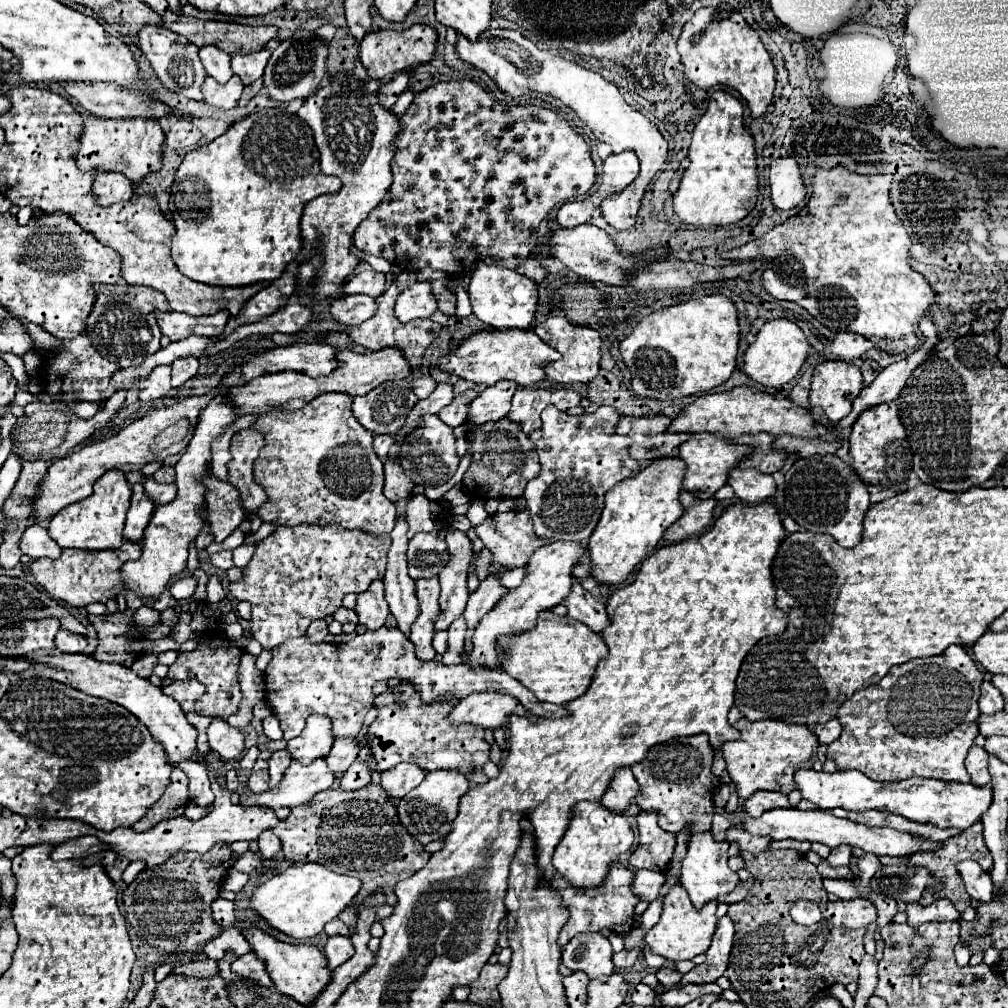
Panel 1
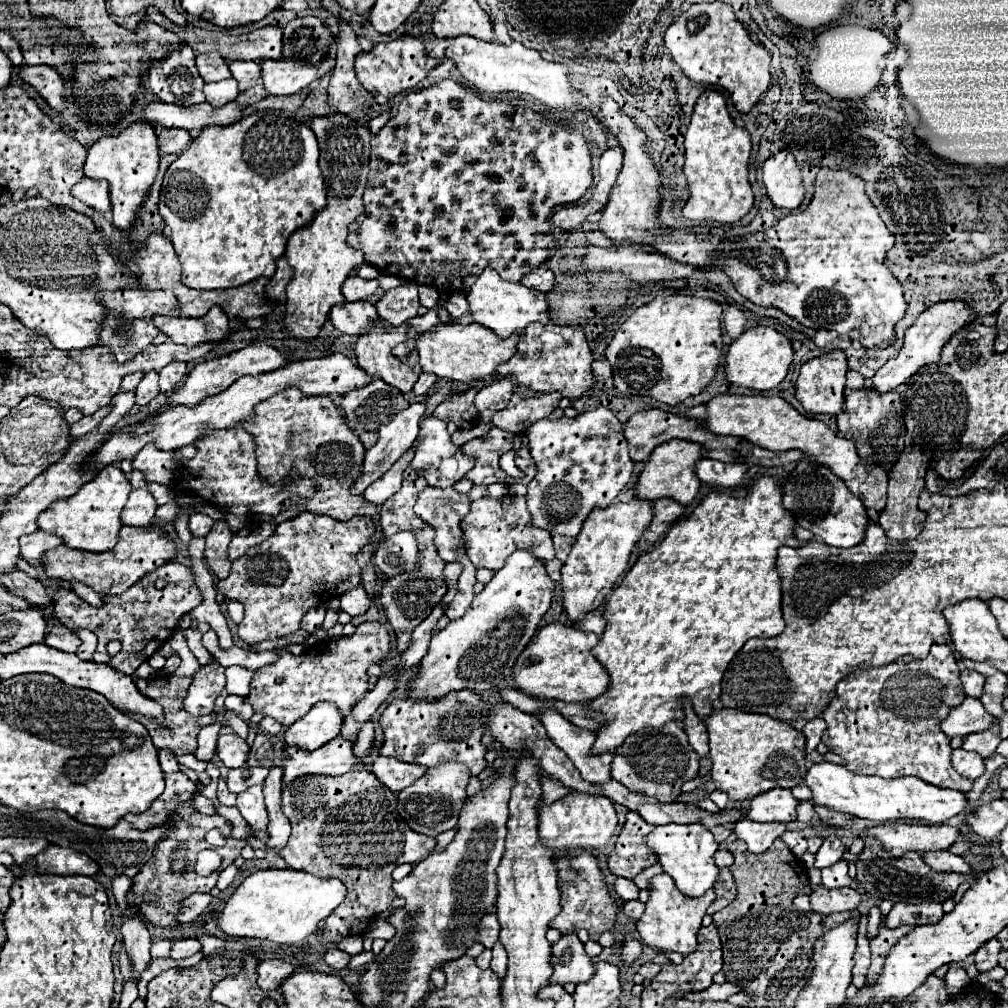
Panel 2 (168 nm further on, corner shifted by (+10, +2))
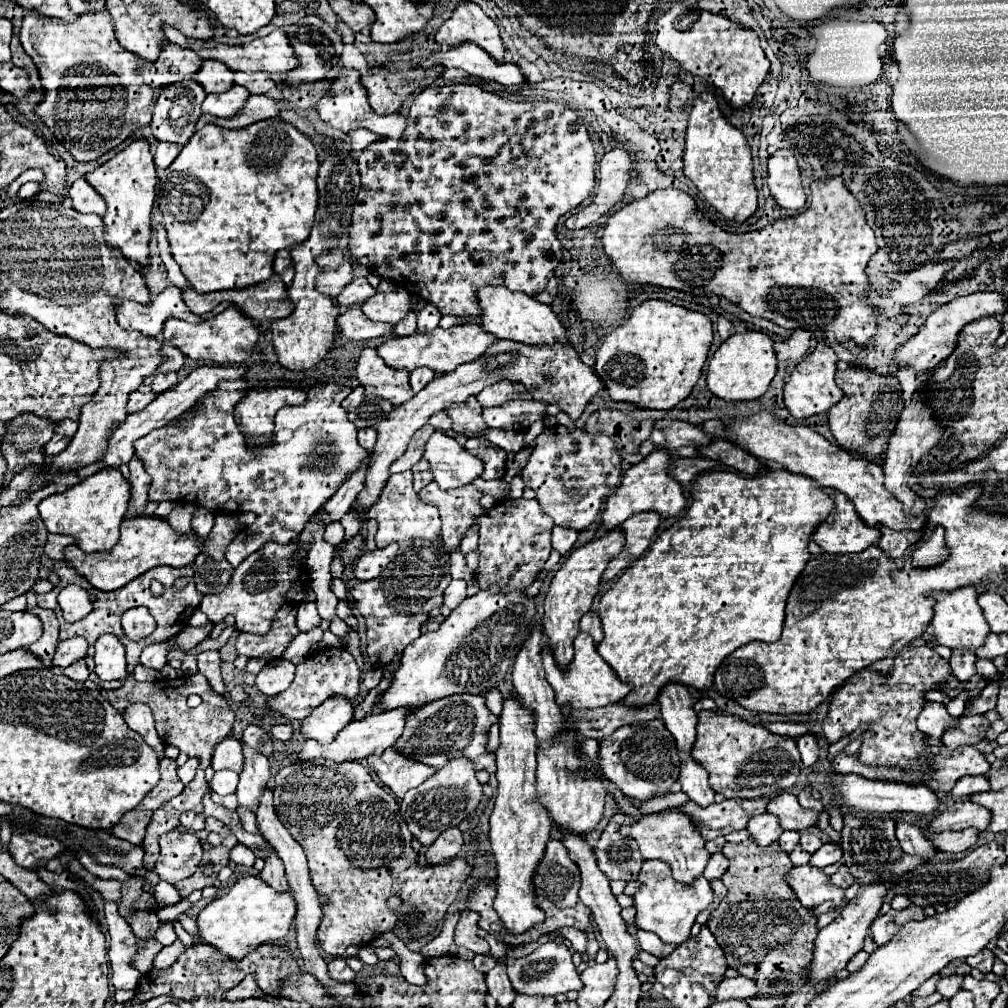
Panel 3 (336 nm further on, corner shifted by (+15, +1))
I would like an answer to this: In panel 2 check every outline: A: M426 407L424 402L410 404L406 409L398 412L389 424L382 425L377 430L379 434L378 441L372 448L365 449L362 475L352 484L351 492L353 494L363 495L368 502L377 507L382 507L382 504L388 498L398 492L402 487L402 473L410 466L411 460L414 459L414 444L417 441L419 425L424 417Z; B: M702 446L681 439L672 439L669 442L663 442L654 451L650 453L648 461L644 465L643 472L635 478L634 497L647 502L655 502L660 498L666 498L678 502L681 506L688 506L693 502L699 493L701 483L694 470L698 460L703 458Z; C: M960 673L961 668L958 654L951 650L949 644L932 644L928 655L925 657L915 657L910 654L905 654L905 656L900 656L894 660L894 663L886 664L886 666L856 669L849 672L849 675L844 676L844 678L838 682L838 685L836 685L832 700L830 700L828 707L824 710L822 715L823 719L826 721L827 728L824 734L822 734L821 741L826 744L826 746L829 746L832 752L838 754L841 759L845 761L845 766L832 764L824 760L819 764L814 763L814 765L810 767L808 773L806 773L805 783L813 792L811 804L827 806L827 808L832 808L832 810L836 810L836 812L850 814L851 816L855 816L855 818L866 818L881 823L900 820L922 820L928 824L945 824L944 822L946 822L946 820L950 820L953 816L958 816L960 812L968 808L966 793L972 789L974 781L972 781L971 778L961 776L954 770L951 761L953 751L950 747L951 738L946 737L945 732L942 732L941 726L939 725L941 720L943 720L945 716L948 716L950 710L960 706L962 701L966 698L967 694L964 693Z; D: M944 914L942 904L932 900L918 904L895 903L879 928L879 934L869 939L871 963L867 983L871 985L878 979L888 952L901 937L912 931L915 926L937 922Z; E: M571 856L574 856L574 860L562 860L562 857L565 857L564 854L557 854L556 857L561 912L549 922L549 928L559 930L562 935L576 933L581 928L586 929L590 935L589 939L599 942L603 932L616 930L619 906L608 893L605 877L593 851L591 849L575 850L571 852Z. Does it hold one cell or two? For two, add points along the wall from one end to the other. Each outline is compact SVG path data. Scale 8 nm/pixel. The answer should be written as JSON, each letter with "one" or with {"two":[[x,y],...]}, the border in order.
{"A":{"two":[[413,446],[376,479],[363,494]]},"B":"one","C":{"two":[[844,767],[856,773],[887,778],[916,776],[942,788],[957,789],[965,795]]},"D":{"two":[[883,925],[890,928],[902,924],[913,926]]},"E":"one"}

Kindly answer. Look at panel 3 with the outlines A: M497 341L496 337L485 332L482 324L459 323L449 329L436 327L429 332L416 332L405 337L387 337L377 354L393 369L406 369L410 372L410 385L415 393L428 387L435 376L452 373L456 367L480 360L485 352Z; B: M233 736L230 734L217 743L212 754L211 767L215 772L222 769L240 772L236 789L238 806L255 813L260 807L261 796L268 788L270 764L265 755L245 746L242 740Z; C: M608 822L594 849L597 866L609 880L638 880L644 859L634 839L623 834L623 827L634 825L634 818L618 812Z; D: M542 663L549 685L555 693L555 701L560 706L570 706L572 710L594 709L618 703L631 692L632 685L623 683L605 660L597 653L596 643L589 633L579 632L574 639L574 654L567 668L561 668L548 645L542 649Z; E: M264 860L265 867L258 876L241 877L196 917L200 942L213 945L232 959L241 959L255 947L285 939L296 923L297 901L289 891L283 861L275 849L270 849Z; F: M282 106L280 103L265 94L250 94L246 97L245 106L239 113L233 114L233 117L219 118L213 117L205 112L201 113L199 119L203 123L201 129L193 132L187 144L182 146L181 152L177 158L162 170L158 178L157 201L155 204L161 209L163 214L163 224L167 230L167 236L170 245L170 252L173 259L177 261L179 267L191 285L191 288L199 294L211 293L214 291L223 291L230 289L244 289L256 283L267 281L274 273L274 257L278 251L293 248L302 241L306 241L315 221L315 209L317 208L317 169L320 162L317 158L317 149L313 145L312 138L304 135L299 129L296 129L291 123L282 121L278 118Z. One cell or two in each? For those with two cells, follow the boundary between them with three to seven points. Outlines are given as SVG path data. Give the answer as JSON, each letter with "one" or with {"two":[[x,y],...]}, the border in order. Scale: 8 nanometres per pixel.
{"A":{"two":[[410,372],[417,367],[426,366],[436,375]]},"B":{"two":[[243,744],[244,762],[240,771]]},"C":"one","D":"one","E":{"two":[[258,876],[275,889],[286,889],[288,891]]},"F":{"two":[[277,117],[256,120],[247,126],[237,128],[224,128],[217,124],[208,124]]}}

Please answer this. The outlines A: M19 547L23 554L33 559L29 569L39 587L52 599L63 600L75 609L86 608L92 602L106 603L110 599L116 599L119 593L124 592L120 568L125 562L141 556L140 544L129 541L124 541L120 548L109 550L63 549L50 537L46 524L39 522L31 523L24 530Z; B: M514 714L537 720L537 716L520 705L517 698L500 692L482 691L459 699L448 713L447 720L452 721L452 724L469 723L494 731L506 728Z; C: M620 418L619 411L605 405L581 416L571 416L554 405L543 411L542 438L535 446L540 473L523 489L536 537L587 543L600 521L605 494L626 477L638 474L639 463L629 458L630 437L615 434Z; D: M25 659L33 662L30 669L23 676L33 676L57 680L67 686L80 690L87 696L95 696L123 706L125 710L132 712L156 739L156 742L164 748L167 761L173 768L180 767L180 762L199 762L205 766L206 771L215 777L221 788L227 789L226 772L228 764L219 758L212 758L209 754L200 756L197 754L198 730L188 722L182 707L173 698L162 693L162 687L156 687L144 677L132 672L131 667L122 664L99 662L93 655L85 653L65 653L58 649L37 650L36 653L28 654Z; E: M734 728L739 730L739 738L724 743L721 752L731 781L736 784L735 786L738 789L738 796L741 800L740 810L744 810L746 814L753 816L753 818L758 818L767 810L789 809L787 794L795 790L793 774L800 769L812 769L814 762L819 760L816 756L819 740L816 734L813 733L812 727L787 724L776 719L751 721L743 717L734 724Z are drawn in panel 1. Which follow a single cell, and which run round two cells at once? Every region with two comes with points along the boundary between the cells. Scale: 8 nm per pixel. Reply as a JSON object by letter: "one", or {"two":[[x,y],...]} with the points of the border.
{"A":{"two":[[63,549],[58,557],[38,557],[33,560]]},"B":"one","C":"one","D":"one","E":{"two":[[786,794],[781,791],[762,789],[754,791],[741,802]]}}

